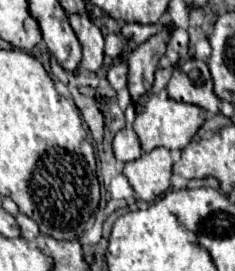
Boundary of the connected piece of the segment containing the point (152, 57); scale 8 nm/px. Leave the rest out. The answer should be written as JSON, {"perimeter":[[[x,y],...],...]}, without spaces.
{"perimeter":[[[160,32],[134,48],[128,56],[128,90],[132,96],[132,104],[136,104],[138,98],[152,88],[158,62],[166,52],[166,42],[168,32]]]}

